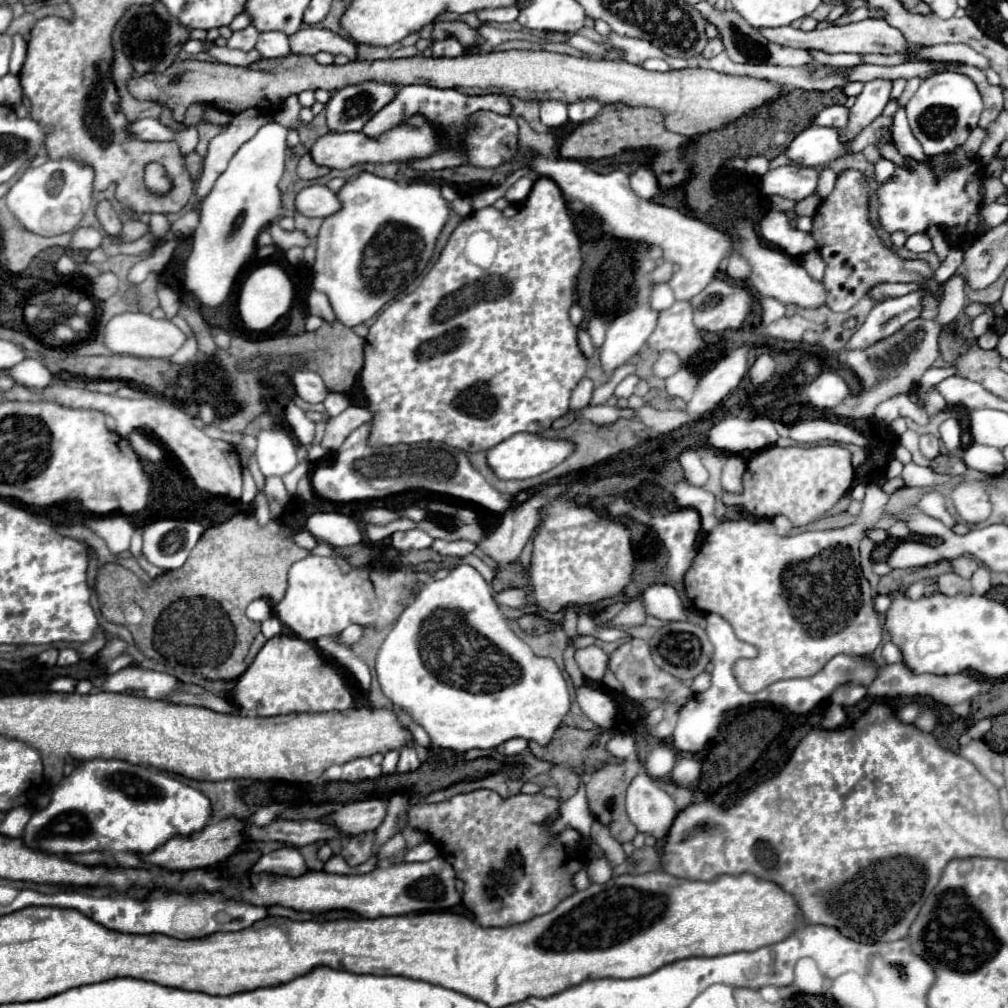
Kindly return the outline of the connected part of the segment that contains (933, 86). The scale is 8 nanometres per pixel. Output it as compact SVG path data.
M945 71L925 79L919 85L917 93L911 97L911 101L907 103L907 119L911 131L917 137L917 141L923 145L925 155L929 157L949 153L961 147L967 141L971 129L977 127L981 111L983 111L983 99L977 91L977 85L967 75L955 71Z

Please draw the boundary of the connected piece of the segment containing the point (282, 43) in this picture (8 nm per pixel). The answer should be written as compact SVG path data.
M269 31L269 33L259 33L255 49L261 53L261 57L271 59L271 57L285 57L289 55L289 39L283 33Z

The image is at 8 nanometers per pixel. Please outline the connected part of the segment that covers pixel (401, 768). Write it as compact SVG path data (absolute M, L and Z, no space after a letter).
M403 747L403 749L399 751L399 763L397 763L397 771L399 771L399 773L415 771L419 765L421 765L421 761L419 761L419 757L417 757L415 747Z

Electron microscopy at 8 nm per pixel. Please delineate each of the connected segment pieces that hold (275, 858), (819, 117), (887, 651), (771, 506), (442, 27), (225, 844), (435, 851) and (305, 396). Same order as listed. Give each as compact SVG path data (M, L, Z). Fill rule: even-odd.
M281 847L277 851L271 851L269 855L263 855L257 865L253 867L255 873L273 873L273 875L287 875L287 877L301 877L309 869L305 865L305 859L301 853L293 847Z
M833 105L833 107L825 107L823 111L819 111L813 119L815 125L821 125L821 127L835 127L835 129L841 129L845 127L847 123L847 115L849 111L841 105Z
M885 643L883 645L883 657L885 657L885 663L899 663L901 651L893 643Z
M817 445L817 447L767 447L759 451L749 463L743 475L743 493L725 493L727 505L741 505L755 517L785 515L793 527L809 525L821 519L851 487L853 465L851 453L841 445Z
M447 21L447 23L433 23L433 41L441 41L447 37L455 37L465 49L477 47L483 43L481 35L477 33L477 29L461 23L461 21Z
M229 817L223 819L219 823L211 823L207 825L203 831L199 831L199 835L191 835L191 839L171 839L171 843L163 843L163 847L159 847L159 851L151 851L151 855L137 855L143 863L149 863L153 867L163 867L169 871L193 871L193 869L205 869L209 865L215 865L223 859L227 859L229 855L237 853L237 847L245 841L245 837L241 835L241 827L243 821Z
M425 841L425 843L419 843L419 845L411 847L411 849L407 849L403 861L407 861L407 863L409 861L429 861L429 859L433 859L437 855L439 855L439 847L435 847L433 841Z
M295 371L293 373L293 387L295 387L297 395L307 403L319 403L329 393L323 379L313 371Z

